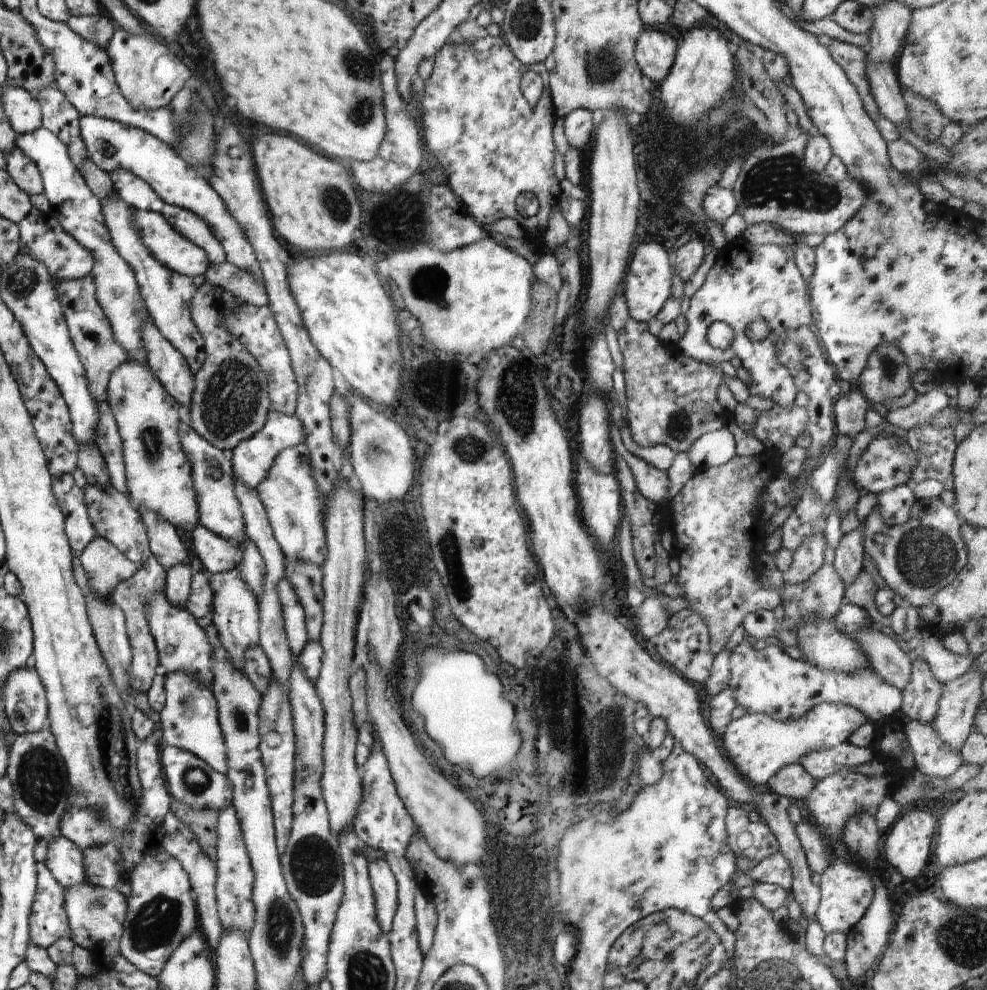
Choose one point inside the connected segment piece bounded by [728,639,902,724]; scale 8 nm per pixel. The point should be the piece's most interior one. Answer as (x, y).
(767, 681)

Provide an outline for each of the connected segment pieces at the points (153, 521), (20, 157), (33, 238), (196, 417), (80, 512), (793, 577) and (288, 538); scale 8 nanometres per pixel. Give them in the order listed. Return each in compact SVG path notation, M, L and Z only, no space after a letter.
M140 508L138 510L144 517L145 527L148 528L149 550L165 571L178 564L189 565L193 556L183 546L179 530L153 511Z
M16 146L9 153L5 170L13 182L28 194L28 197L43 194L43 181L36 167Z
M33 208L17 226L20 234L20 251L44 263L54 284L60 281L80 280L93 272L97 262L94 255L64 230L64 226L60 224L60 217L56 213L46 214Z
M207 281L194 294L189 305L191 320L195 323L200 336L203 337L206 359L200 371L195 374L195 386L191 395L189 407L189 426L209 444L224 452L231 452L238 444L251 438L264 427L270 409L266 376L260 371L256 360L246 351L246 348L233 338L224 328L222 315L224 312L220 302L213 296L214 286Z
M70 474L55 477L53 490L54 495L58 498L58 506L61 512L64 512L65 534L69 538L73 557L79 558L84 553L86 546L94 541L97 532L89 518L84 491L76 486Z
M822 532L804 538L802 546L792 556L790 568L783 573L786 584L805 582L815 574L824 564L826 545Z
M304 443L283 449L277 455L265 480L255 489L266 510L274 539L288 561L307 561L321 566L326 559L326 534L323 504L309 464L309 450Z

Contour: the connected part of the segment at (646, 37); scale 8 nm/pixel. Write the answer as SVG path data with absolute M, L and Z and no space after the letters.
M644 30L638 36L634 55L641 74L653 84L661 84L668 75L678 51L678 44L666 32Z

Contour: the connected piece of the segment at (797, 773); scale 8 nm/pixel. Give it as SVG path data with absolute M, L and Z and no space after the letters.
M788 764L774 774L768 789L779 796L787 797L793 802L801 803L814 788L816 778L812 778L802 764Z

